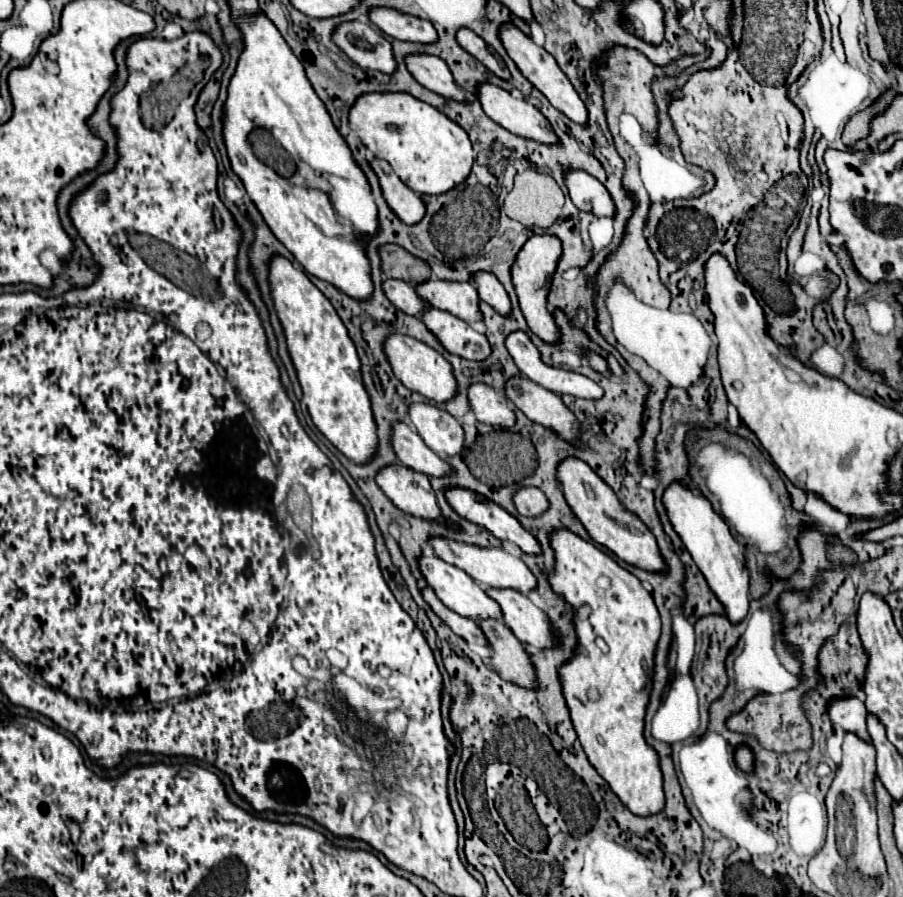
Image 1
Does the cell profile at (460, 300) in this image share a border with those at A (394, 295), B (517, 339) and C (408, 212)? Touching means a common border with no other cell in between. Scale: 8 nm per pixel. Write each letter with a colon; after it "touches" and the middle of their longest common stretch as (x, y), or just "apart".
A: touches (422, 296)
B: apart
C: apart

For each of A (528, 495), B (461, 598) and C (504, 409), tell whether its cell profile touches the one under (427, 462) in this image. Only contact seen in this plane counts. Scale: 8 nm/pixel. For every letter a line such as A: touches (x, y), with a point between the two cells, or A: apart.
A: apart
B: apart
C: apart

